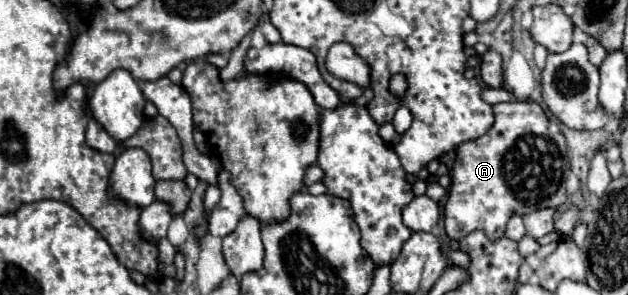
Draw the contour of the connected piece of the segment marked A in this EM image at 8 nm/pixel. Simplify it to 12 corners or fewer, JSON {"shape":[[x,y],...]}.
{"shape":[[496,103],[456,147],[450,239],[504,237],[566,203],[570,159],[538,103]]}

